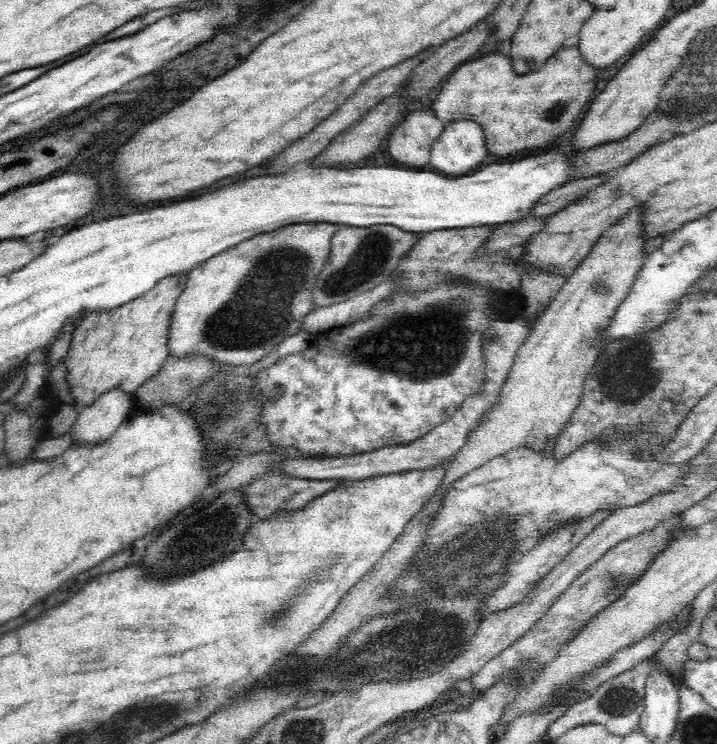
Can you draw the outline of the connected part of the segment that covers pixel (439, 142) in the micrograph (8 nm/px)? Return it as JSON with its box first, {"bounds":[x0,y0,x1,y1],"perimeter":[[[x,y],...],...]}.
{"bounds":[430,121,488,174],"perimeter":[[[452,121],[431,146],[430,164],[440,174],[470,174],[488,154],[476,122]]]}

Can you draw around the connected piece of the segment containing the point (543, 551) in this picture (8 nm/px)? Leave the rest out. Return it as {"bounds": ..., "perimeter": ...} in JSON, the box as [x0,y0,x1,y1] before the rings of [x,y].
{"bounds":[479,509,610,620],"perimeter":[[[608,509],[606,511],[600,511],[594,516],[590,516],[588,520],[580,522],[580,524],[570,524],[570,526],[564,526],[552,534],[548,534],[544,540],[540,540],[528,554],[524,554],[514,566],[508,568],[508,576],[496,586],[492,588],[486,597],[480,602],[481,608],[479,609],[479,618],[484,620],[490,614],[496,614],[496,612],[502,612],[506,608],[512,608],[513,604],[520,602],[523,596],[530,590],[533,589],[537,582],[540,582],[544,578],[544,575],[554,568],[558,563],[560,563],[568,554],[572,548],[576,548],[580,542],[592,532],[592,529],[596,528],[600,522],[603,522],[608,518],[610,513]]]}

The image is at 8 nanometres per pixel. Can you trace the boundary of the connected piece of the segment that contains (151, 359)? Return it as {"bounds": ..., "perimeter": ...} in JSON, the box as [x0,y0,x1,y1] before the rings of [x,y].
{"bounds":[64,273,187,407],"perimeter":[[[178,273],[158,281],[154,288],[121,307],[90,313],[72,333],[64,356],[65,380],[74,402],[87,407],[110,389],[122,389],[130,395],[152,378],[168,356],[168,324],[177,298],[185,290],[187,273]]]}

